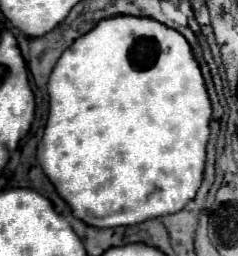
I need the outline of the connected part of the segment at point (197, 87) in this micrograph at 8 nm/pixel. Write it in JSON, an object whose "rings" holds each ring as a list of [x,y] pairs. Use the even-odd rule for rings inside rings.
{"rings":[[[152,17],[102,19],[62,53],[48,79],[48,95],[50,113],[38,163],[76,213],[74,217],[92,227],[136,225],[176,213],[194,199],[204,173],[212,105],[202,71],[182,33]]]}

